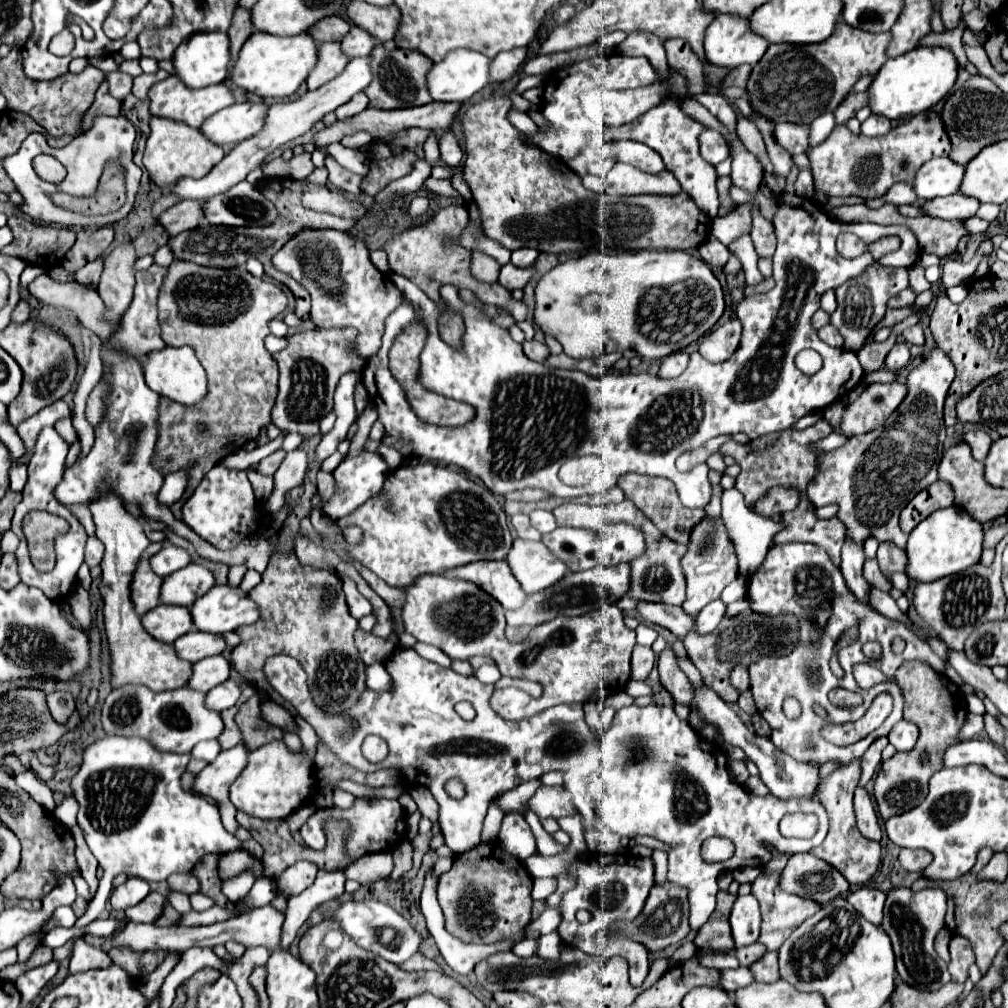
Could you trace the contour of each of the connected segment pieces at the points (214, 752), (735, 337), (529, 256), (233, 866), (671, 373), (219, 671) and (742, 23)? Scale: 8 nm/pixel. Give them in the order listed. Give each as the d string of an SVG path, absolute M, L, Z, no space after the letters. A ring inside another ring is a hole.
M208 740L208 742L200 742L190 750L190 756L196 760L204 760L204 762L212 762L220 752L220 744L216 740Z
M736 318L728 320L726 324L716 326L702 338L698 352L710 362L722 362L724 358L730 358L734 354L734 350L738 348L740 332L742 332L740 320L736 320Z
M518 248L512 252L512 264L514 266L520 266L520 268L526 268L530 264L534 264L534 260L538 258L538 252L534 248Z
M244 848L240 850L232 850L232 852L226 852L226 854L220 854L218 858L218 874L222 880L228 880L236 874L240 874L242 870L254 870L256 878L262 876L262 864L256 862Z
M678 350L670 356L666 356L660 364L660 370L658 370L658 376L660 378L676 378L680 376L684 370L686 370L686 364L688 364L688 354L684 350Z
M224 656L204 658L202 662L192 664L192 676L188 680L188 688L198 692L208 692L214 686L226 682L230 676L230 662Z
M728 14L714 18L704 38L706 60L728 70L740 64L756 64L766 48L768 42L764 42L764 38L750 34L746 18L728 18Z

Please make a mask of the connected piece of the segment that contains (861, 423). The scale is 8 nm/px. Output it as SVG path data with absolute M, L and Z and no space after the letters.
M902 382L870 384L854 402L846 406L840 422L840 432L846 438L852 438L880 428L892 410L896 410L900 398L904 398Z

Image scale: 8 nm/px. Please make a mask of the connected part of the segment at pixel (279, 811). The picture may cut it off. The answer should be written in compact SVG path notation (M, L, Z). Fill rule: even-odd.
M280 740L264 744L248 754L246 768L230 786L230 802L236 810L254 818L284 820L314 796L314 786L310 786L310 766L312 762L304 748L300 752L292 752Z

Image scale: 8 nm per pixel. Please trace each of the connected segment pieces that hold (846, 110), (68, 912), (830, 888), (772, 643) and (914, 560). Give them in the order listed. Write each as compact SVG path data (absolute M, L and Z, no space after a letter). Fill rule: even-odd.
M860 92L860 94L848 94L848 98L836 108L836 112L834 112L834 118L836 118L836 124L840 126L840 124L846 124L850 118L854 118L856 116L856 112L860 110L860 108L864 108L864 106L868 106L868 96L866 96L866 92Z
M58 908L58 910L52 914L50 922L46 924L46 932L48 932L52 926L66 926L66 928L72 928L74 922L76 922L76 916L74 916L72 908Z
M812 854L792 856L782 872L780 886L786 892L812 898L820 904L850 890L850 882L834 866Z
M748 610L746 614L738 614L734 618L724 618L712 634L706 634L706 636L692 634L692 632L686 634L684 648L686 648L686 654L692 660L692 664L700 670L704 684L710 686L712 690L716 690L716 694L724 702L734 704L740 694L730 686L730 680L728 680L732 666L734 664L748 666L748 662L754 662L756 658L760 658L760 654L774 654L776 650L780 650L782 654L788 654L788 650L792 650L792 646L796 646L796 636L798 636L796 618L792 618L788 614L784 614L780 618L768 618L762 614L752 614L752 610Z
M958 506L942 508L922 520L916 530L910 532L906 544L906 576L914 582L934 582L948 574L958 574L980 560L982 554L982 526L974 518L968 518Z

